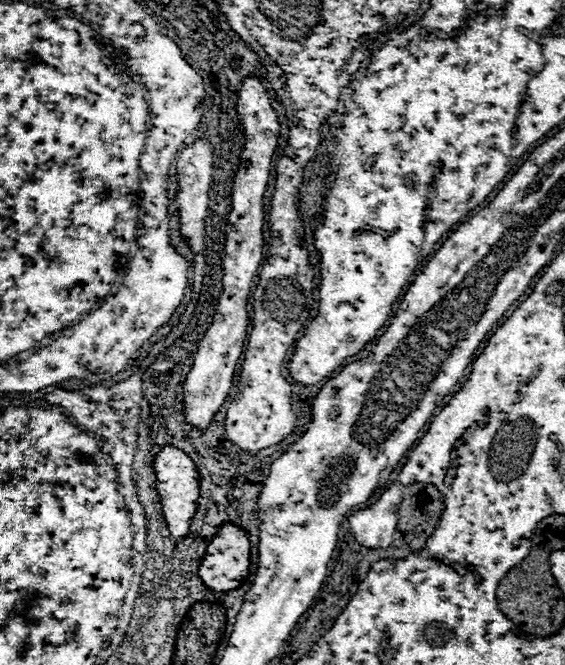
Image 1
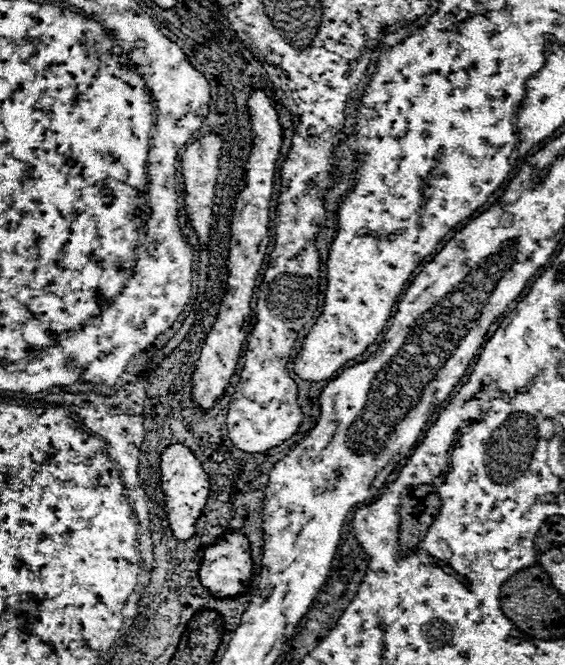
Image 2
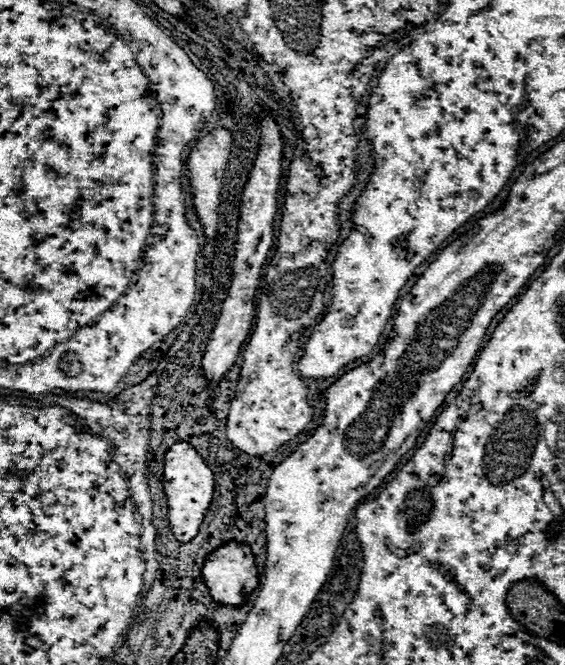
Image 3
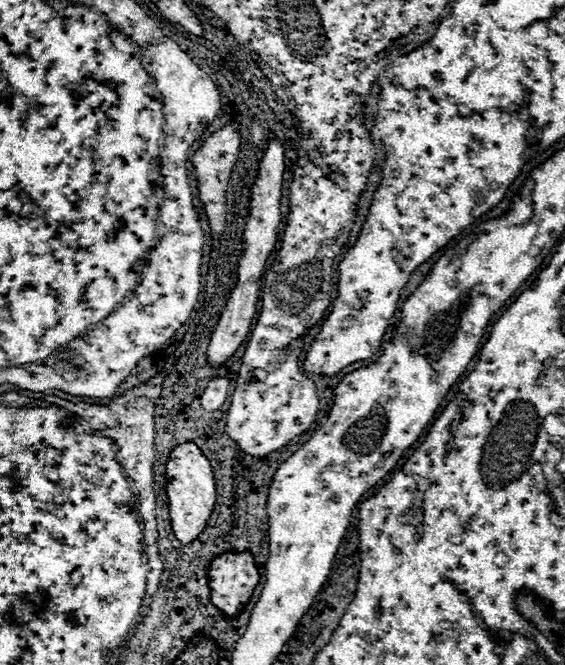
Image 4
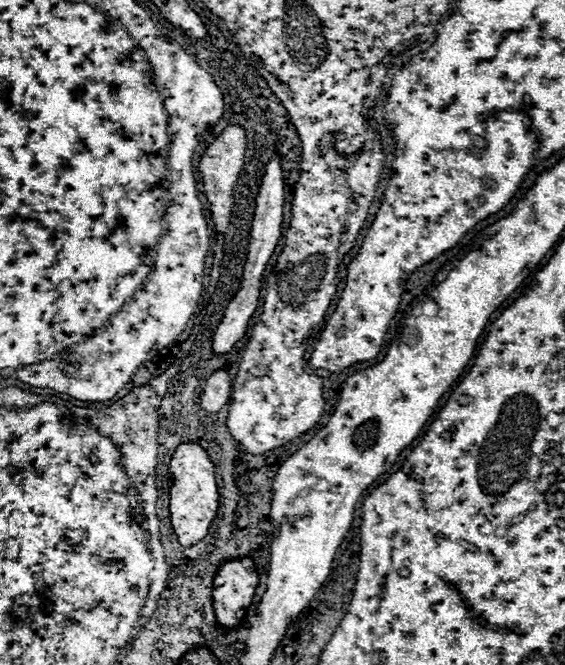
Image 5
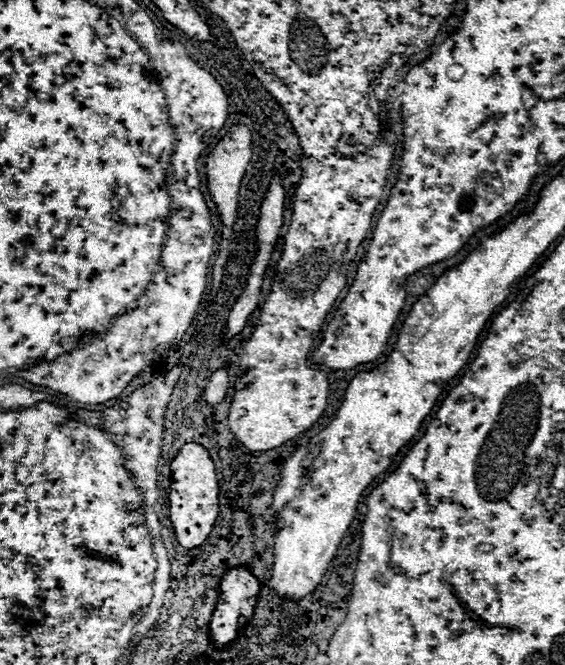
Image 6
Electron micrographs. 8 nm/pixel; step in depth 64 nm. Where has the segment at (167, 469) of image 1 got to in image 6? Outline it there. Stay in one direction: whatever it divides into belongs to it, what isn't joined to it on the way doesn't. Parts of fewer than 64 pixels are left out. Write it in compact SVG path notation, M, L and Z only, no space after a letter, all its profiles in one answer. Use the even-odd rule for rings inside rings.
M184 444L176 458L170 462L172 486L170 486L170 520L176 532L176 540L184 548L200 546L214 526L218 516L218 480L210 454L200 444Z

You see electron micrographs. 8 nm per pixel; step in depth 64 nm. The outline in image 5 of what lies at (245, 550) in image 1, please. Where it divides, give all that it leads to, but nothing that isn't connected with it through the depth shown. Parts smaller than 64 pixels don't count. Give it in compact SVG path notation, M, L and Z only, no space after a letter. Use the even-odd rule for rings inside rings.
M250 556L224 562L212 582L212 604L216 608L216 620L224 628L234 628L246 614L238 614L252 604L258 572Z

